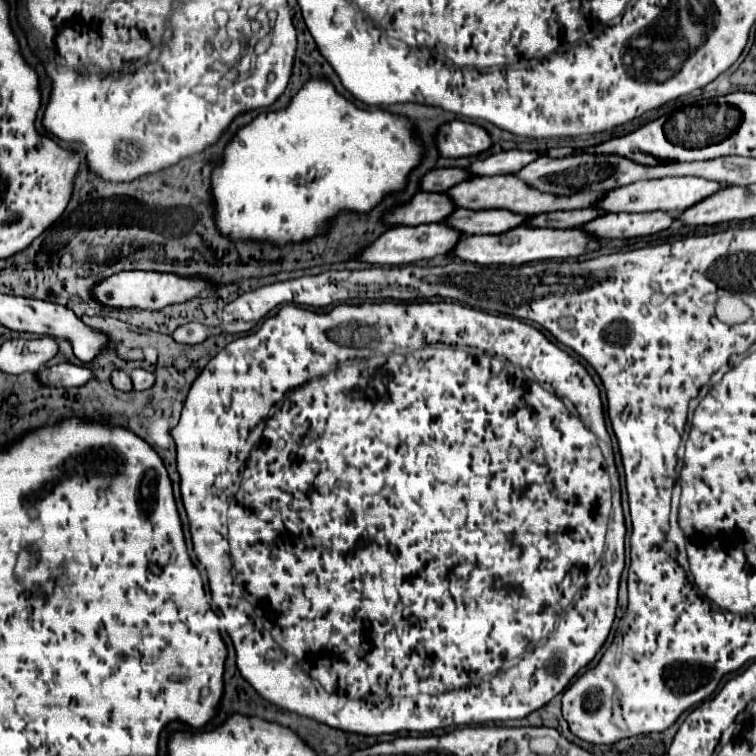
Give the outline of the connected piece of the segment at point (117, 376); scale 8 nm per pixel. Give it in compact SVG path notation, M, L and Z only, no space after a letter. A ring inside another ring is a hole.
M114 370L112 372L112 386L118 388L118 390L132 390L132 384L130 384L130 378L124 370Z

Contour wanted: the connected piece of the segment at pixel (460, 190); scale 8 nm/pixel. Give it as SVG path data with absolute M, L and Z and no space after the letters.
M512 174L506 176L474 176L470 180L464 180L452 188L446 190L446 196L450 196L452 204L456 208L468 208L468 210L494 210L494 208L502 208L502 210L510 210L516 214L524 214L524 216L536 216L536 214L544 214L544 212L554 212L554 210L574 210L574 208L588 208L594 200L598 200L598 196L604 196L606 192L580 192L574 196L550 196L544 192L538 192L536 188L524 186L522 180L514 178Z

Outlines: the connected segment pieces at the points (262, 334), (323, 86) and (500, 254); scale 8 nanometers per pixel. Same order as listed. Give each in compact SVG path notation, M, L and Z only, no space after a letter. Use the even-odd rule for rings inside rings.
M386 300L386 302L364 302L364 304L338 304L338 306L334 306L334 308L332 308L332 310L330 310L330 312L314 312L314 310L306 310L306 308L300 308L300 306L294 306L294 304L286 304L286 306L282 306L282 308L280 308L280 310L278 310L278 312L276 312L276 314L274 314L274 316L270 316L270 318L266 318L266 320L264 320L264 324L262 324L262 326L260 326L260 330L256 330L256 332L252 332L252 334L246 334L246 336L242 336L242 338L238 338L238 340L234 340L234 342L230 342L230 344L228 344L228 346L226 346L226 348L224 348L224 350L222 350L222 352L218 352L218 354L216 354L216 356L214 356L214 358L212 358L212 360L210 360L210 362L208 362L208 364L206 364L206 368L204 368L204 370L202 370L202 372L200 372L200 374L198 374L198 378L196 378L196 380L194 380L194 384L192 384L192 388L190 388L190 392L188 392L188 398L186 398L186 402L184 402L184 410L182 410L182 418L180 418L180 422L178 422L178 426L176 426L176 428L174 428L174 430L172 430L172 436L174 436L174 442L176 442L176 452L178 452L178 458L176 458L176 460L178 460L178 472L180 472L180 488L182 488L182 500L184 500L184 506L186 506L186 514L188 514L188 520L190 520L190 534L192 534L192 544L194 544L194 552L196 552L196 556L198 556L198 560L200 560L200 564L202 564L202 566L204 566L204 568L206 568L206 572L208 572L208 580L210 580L210 590L212 590L212 600L214 600L214 604L216 604L216 606L218 606L218 608L220 608L220 610L222 610L222 618L224 618L224 620L226 620L226 630L228 630L228 634L230 634L230 638L232 638L232 642L234 642L234 648L236 648L236 664L238 664L238 670L240 670L240 674L242 674L242 676L244 676L244 680L250 680L250 684L252 684L252 686L254 686L254 688L256 688L256 690L258 690L258 694L260 694L260 696L262 696L262 698L266 698L266 700L268 700L268 702L272 702L272 704L276 704L276 706L280 706L280 708L284 708L284 710L288 710L288 712L294 712L294 714L300 714L300 716L306 716L306 718L312 718L312 720L316 720L316 722L322 722L322 724L328 724L328 726L330 726L330 728L338 728L338 730L344 730L344 732L356 732L356 734L364 734L364 736L380 736L380 734L396 734L396 732L432 732L432 730L438 730L438 728L448 728L448 726L470 726L470 724L484 724L484 722L504 722L504 720L514 720L514 718L526 718L526 716L528 716L528 714L532 714L532 712L534 712L534 710L538 710L538 708L542 708L542 706L546 706L546 704L548 704L548 702L550 702L550 700L552 700L552 698L554 698L554 696L556 696L556 694L560 694L560 692L562 692L562 690L564 690L564 688L566 688L566 686L568 686L568 684L570 684L570 680L572 680L572 678L574 678L574 676L576 676L576 674L578 674L578 672L580 672L580 670L582 670L582 668L586 668L586 666L588 666L588 664L590 664L590 662L592 662L592 660L594 660L594 658L596 658L596 654L598 654L598 652L600 652L600 648L602 648L602 646L604 646L604 642L606 642L606 638L608 638L608 634L610 634L610 628L612 628L612 624L614 624L614 614L616 614L616 600L618 600L618 582L620 582L620 574L622 574L622 570L624 570L624 536L626 536L626 524L624 524L624 510L622 510L622 502L620 502L620 480L618 480L618 470L616 470L616 464L614 464L614 452L612 452L612 442L610 442L610 434L608 434L608 430L606 430L606 426L600 426L600 428L596 428L596 426L590 426L590 428L588 428L588 426L586 426L586 424L590 424L590 420L604 420L604 408L602 408L602 400L600 400L600 388L598 388L598 386L596 386L596 384L594 384L594 380L592 380L592 376L590 376L590 374L588 374L588 370L586 370L586 368L584 368L584 366L582 366L582 364L580 364L580 362L578 362L578 360L576 360L576 358L574 358L574 356L570 356L570 354L568 354L568 352L564 352L564 350L560 350L560 348L558 348L558 346L556 346L556 344L552 344L552 342L550 342L550 340L548 340L548 338L546 338L546 336L544 336L544 334L542 334L542 332L540 332L540 330L538 330L538 328L534 328L534 326L530 326L530 324L526 324L526 322L522 322L522 320L516 320L516 318L512 318L512 316L496 316L496 314L488 314L488 312L482 312L482 310L476 310L476 308L470 308L470 306L462 306L462 304L456 304L456 302L406 302L406 304L402 304L402 302L390 302L390 300ZM562 398L568 398L568 400L570 400L570 402L572 402L572 404L574 404L574 406L576 406L576 410L578 410L578 414L570 414L570 410L568 410L568 408L566 408L566 404L564 404L564 402L562 402ZM278 402L282 402L282 404L280 404L280 406L278 406L278 410L276 410L276 412L274 412L274 416L270 416L270 418L268 418L268 420L266 420L266 416L268 416L268 414L270 414L270 408L272 408L272 406L274 406L274 404L278 404ZM264 420L266 420L266 424L264 424L264 430L262 430L262 436L264 436L264 438L262 438L262 440L258 440L258 442L256 442L256 444L254 444L254 448L252 448L252 450L250 450L250 454L248 454L248 460L246 460L246 456L238 456L238 452L246 452L246 440L250 440L250 432L254 432L254 428L256 428L256 426L260 426L260 424L262 424L262 422L264 422ZM226 516L228 516L228 540L230 540L230 556L228 556L228 540L226 540ZM602 554L604 554L604 560L602 560L602 570L600 570L600 576L598 576L598 578L596 578L596 582L592 582L592 584L588 584L588 574L590 574L590 570L592 570L592 568L594 568L594 566L596 566L596 564L598 564L598 562L600 562L600 558L602 558Z
M308 80L302 90L296 94L296 98L292 98L292 104L286 110L280 112L270 112L270 114L260 114L252 124L244 126L238 130L236 138L232 140L232 144L226 146L224 152L224 162L214 168L214 198L216 198L216 220L218 220L218 228L224 234L230 234L234 238L254 238L254 240L268 240L268 242L276 242L276 244L286 244L286 242L300 242L300 240L308 240L314 234L322 232L326 226L326 220L332 218L338 210L342 208L350 208L350 210L360 210L360 212L368 212L370 208L376 206L376 202L380 202L388 192L400 190L406 182L408 172L420 164L420 156L422 156L422 146L420 142L416 142L412 138L412 126L404 116L396 116L390 112L370 112L370 110L360 110L356 108L352 102L348 102L346 98L342 98L340 94L336 94L334 86L328 80Z
M518 226L502 234L484 234L484 236L460 236L456 246L452 248L452 256L474 262L474 264L510 264L510 266L520 266L528 264L534 260L552 260L552 258L570 258L570 256L580 256L586 252L586 244L592 238L578 230L554 230L554 228L526 228Z

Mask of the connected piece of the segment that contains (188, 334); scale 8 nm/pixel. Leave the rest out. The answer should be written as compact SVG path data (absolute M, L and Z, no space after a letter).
M184 324L174 330L174 340L180 344L200 344L206 340L206 328L202 324Z

